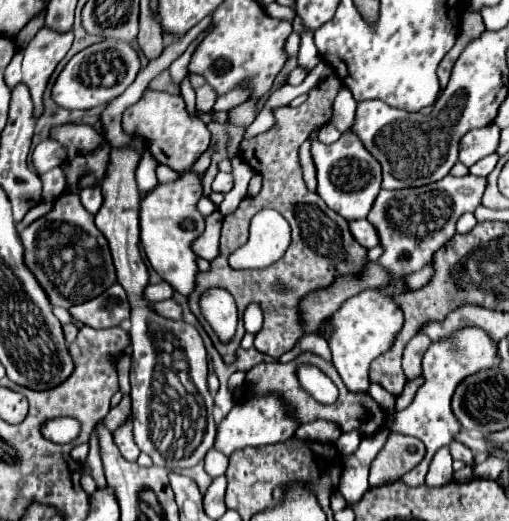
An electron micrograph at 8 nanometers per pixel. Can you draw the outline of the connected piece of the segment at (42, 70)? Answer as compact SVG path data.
M43 26L35 38L25 48L23 58L23 82L31 90L31 98L35 104L35 116L43 110L43 92L47 86L49 76L53 74L55 66L61 62L61 58L67 54L67 50L73 44L73 30L59 32L49 26Z

